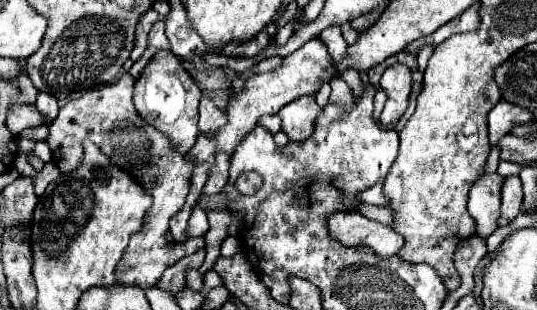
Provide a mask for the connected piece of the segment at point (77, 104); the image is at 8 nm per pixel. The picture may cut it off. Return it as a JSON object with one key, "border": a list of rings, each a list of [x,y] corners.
{"border":[[[123,74],[115,82],[93,88],[81,98],[67,102],[63,108],[59,108],[59,116],[49,126],[47,144],[57,166],[63,172],[71,172],[83,162],[83,140],[91,140],[105,156],[109,156],[111,164],[129,172],[153,198],[153,206],[145,214],[145,226],[131,238],[129,248],[125,250],[117,268],[119,284],[139,284],[141,288],[147,288],[153,286],[171,264],[204,248],[205,239],[194,237],[187,240],[186,248],[177,248],[177,244],[167,242],[171,216],[177,214],[177,210],[185,204],[195,170],[195,158],[181,154],[167,136],[141,120],[133,106],[133,84],[133,76]]]}

